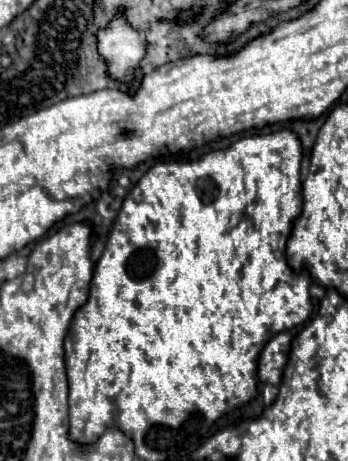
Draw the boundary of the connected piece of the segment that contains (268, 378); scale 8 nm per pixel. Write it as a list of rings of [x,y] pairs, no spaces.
[[[280,332],[260,352],[258,378],[264,384],[274,384],[274,386],[280,384],[284,366],[288,362],[288,354],[286,352],[290,352],[290,342],[292,342],[292,336],[288,332]]]

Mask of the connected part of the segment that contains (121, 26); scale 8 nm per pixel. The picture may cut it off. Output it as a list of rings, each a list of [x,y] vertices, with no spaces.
[[[124,10],[98,30],[98,54],[110,78],[124,84],[134,82],[140,60],[146,56],[146,44],[140,32],[126,20]]]

